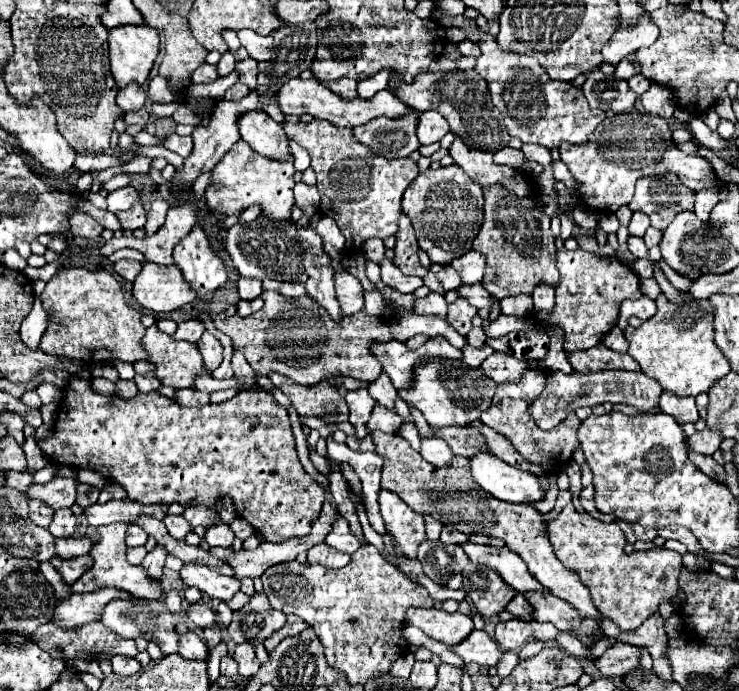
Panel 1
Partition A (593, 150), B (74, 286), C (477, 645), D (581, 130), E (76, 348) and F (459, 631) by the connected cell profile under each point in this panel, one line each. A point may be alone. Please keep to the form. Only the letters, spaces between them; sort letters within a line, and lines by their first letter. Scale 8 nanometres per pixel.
A
B E
C
D
F

